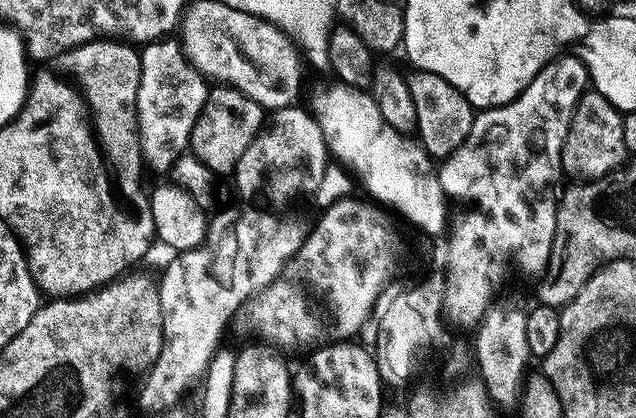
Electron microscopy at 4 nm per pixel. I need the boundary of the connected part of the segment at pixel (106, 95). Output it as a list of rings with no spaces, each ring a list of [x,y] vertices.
[[[99,38],[90,40],[80,47],[68,51],[68,62],[74,60],[74,68],[80,74],[82,82],[86,84],[86,90],[90,94],[90,100],[96,108],[96,112],[138,112],[138,92],[140,76],[142,74],[141,53],[131,44],[114,38]]]

